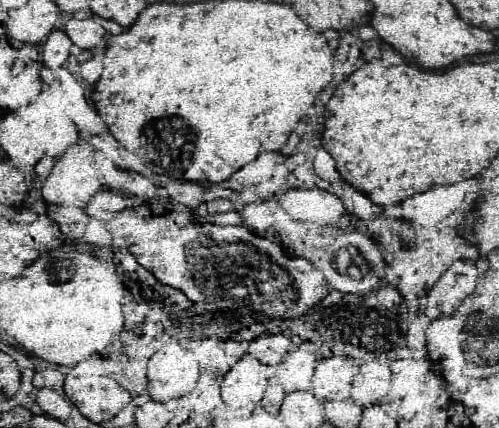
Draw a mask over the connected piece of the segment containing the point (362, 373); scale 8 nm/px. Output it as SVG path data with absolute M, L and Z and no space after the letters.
M366 360L356 370L350 398L362 408L378 404L380 398L388 392L390 380L392 372L384 360Z

